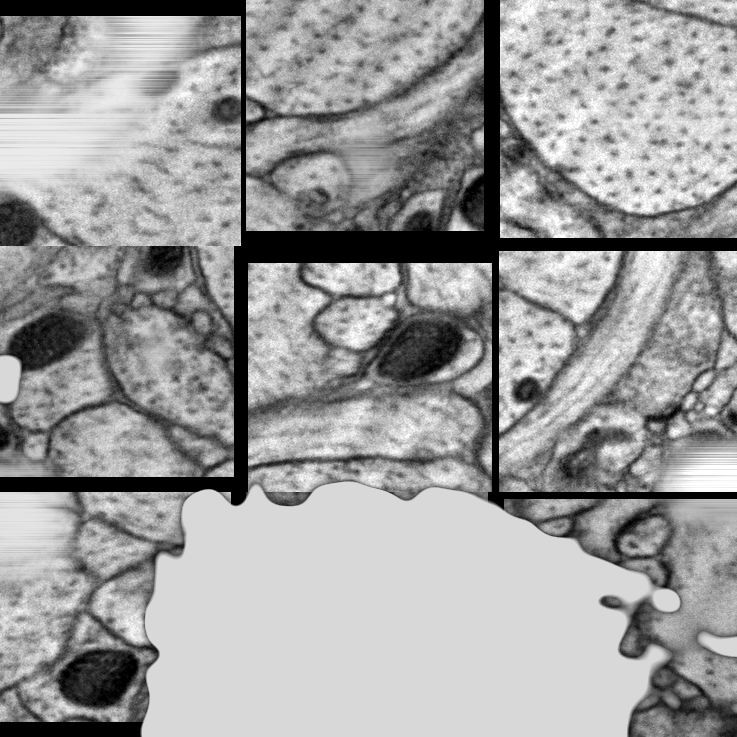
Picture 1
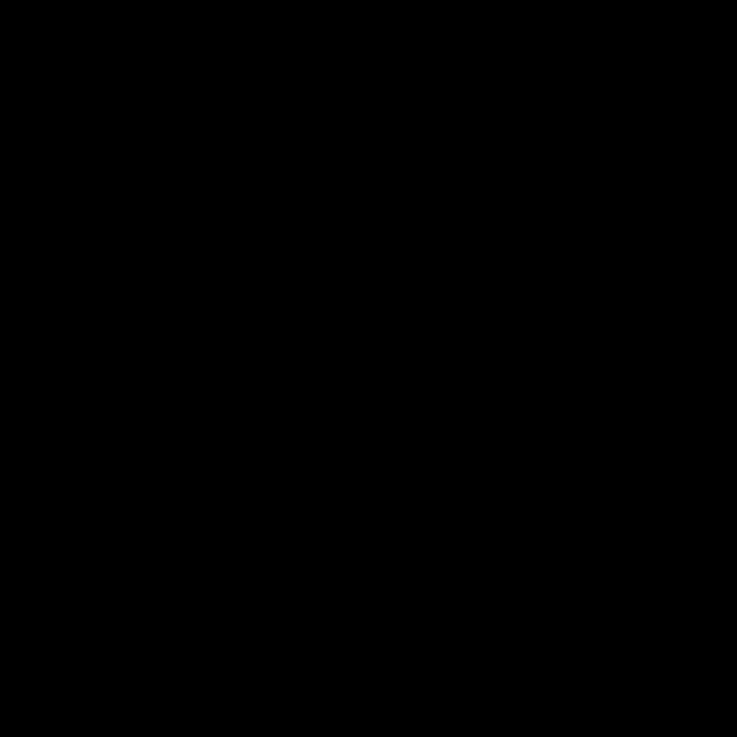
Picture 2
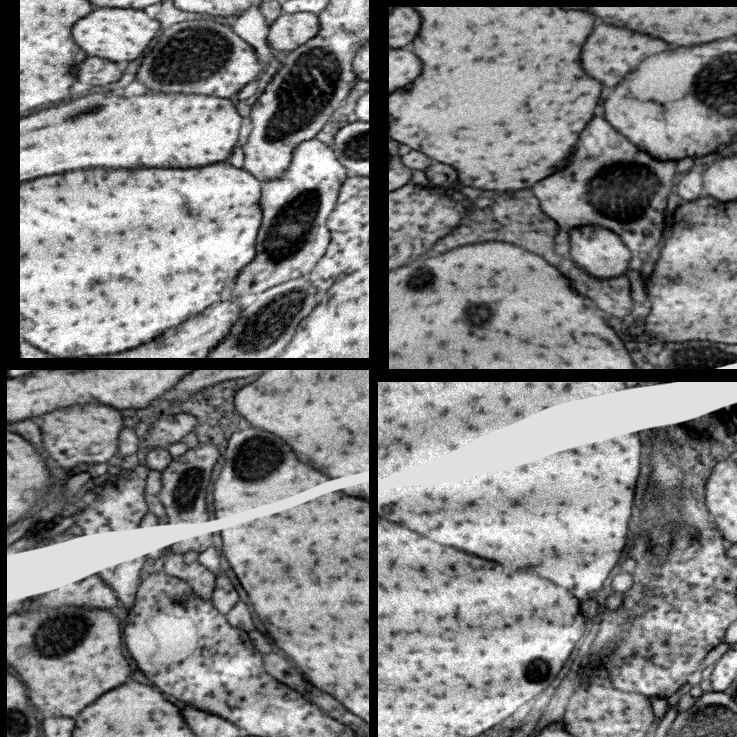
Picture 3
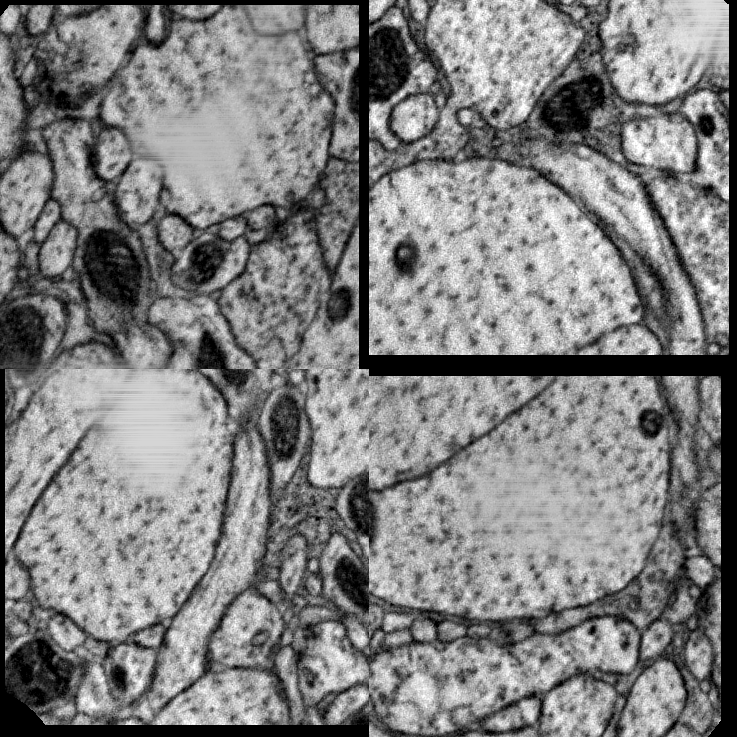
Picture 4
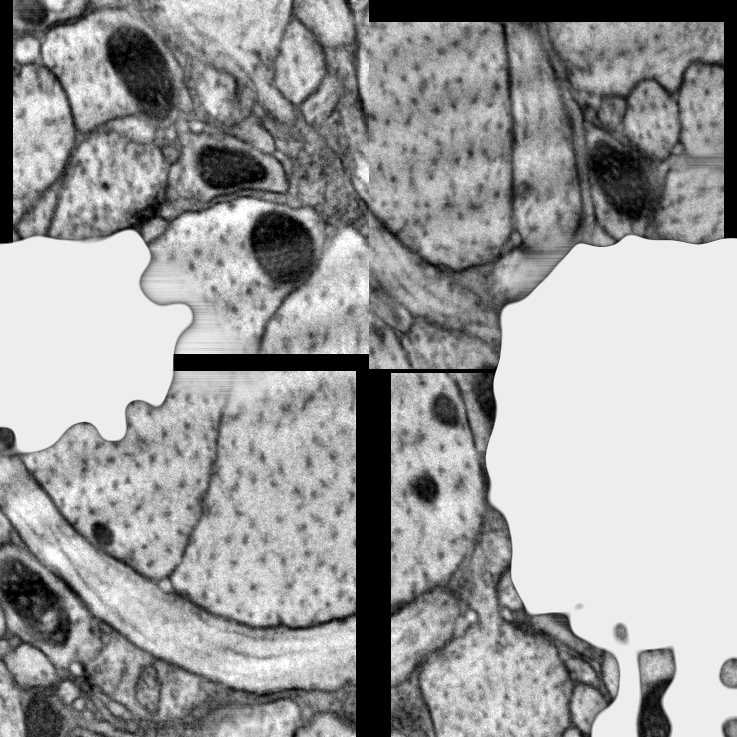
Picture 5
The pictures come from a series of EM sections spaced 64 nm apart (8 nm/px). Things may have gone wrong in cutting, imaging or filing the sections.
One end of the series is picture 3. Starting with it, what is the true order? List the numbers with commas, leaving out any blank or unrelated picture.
3, 4, 1, 5

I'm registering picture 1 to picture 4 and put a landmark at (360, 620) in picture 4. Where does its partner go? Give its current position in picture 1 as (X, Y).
(143, 264)

